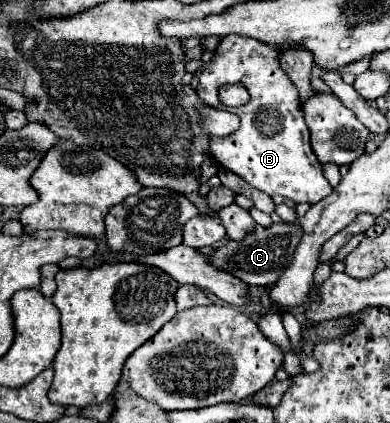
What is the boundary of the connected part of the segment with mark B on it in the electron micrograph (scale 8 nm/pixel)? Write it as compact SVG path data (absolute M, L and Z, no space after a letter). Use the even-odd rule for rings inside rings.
M243 35L223 37L213 59L203 65L197 93L207 105L231 111L241 119L241 127L233 135L211 141L211 155L225 169L237 173L251 187L257 187L267 195L283 195L295 203L317 203L333 191L321 173L319 159L311 149L299 93L281 71L275 47ZM227 83L243 83L251 95L251 101L243 107L223 105L219 99L219 89Z

